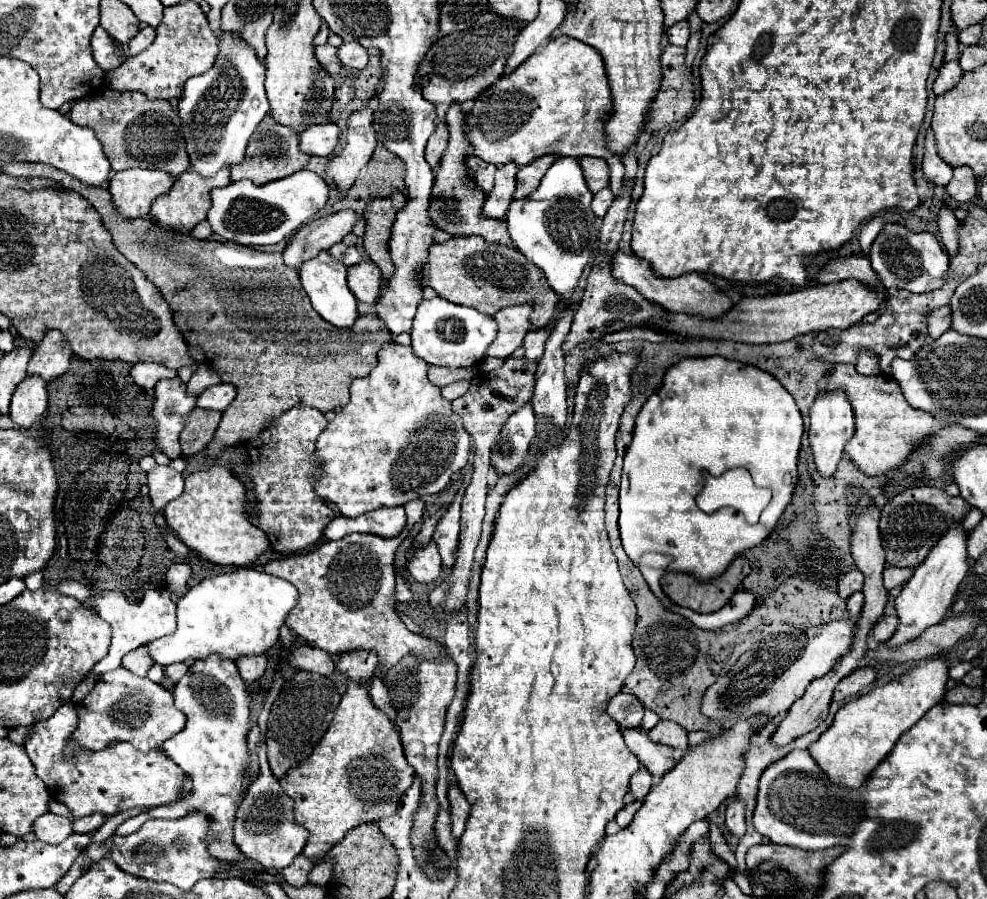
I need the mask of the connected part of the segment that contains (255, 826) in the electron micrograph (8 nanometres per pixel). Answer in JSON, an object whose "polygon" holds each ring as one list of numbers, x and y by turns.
{"polygon":[[261,732,261,740,257,742,257,754,259,754,259,764,261,764,261,776,249,786,247,794,243,796,241,806,237,808,235,826,233,826,233,842,249,860,261,864,263,868,283,870,293,862,297,854,301,854,309,832,293,822,293,802,281,790,279,780,269,770,263,732]]}

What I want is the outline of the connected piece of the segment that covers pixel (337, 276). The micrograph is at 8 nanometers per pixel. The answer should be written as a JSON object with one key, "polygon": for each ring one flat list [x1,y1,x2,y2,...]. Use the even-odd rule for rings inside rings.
{"polygon":[[321,252,317,258,301,264,299,276,301,276,303,290,307,292,313,308,319,312,319,316,323,320,327,320,329,324,339,326,339,328,353,326,355,318,359,316,357,314,357,300,347,286,347,266,343,262,335,260,329,252]]}

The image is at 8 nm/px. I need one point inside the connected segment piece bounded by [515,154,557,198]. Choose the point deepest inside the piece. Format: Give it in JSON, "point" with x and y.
{"point":[528,178]}

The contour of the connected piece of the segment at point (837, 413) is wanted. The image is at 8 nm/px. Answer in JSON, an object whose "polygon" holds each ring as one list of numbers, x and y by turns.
{"polygon":[[841,390,831,392,831,394,819,392,813,406,811,406,811,410,809,410,809,420,811,420,811,424,809,424,809,442,811,442,811,448,813,448,813,458,815,458,817,472,823,478,831,478,837,470,837,462,843,456,843,446,853,436,853,430,855,430,851,404,847,402,847,396,841,394]]}

